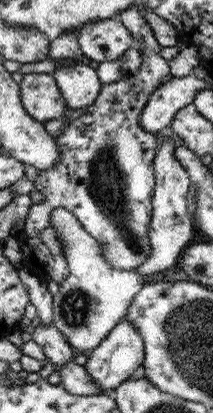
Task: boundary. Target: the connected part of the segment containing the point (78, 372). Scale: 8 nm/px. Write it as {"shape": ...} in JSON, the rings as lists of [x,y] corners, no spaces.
{"shape":[[[68,362],[60,367],[53,366],[54,371],[57,371],[60,377],[60,385],[66,392],[75,396],[89,395],[108,395],[111,397],[111,392],[97,388],[95,383],[89,378],[84,367]]]}

